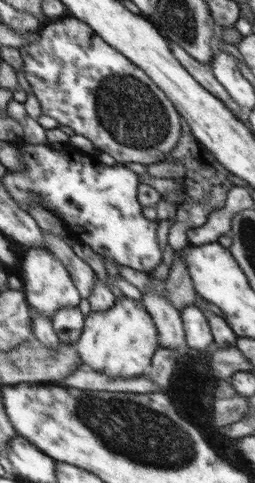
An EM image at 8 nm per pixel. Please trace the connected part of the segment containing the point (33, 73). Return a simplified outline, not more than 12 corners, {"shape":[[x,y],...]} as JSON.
{"shape":[[72,16],[20,47],[42,114],[118,164],[162,163],[180,116]]}

